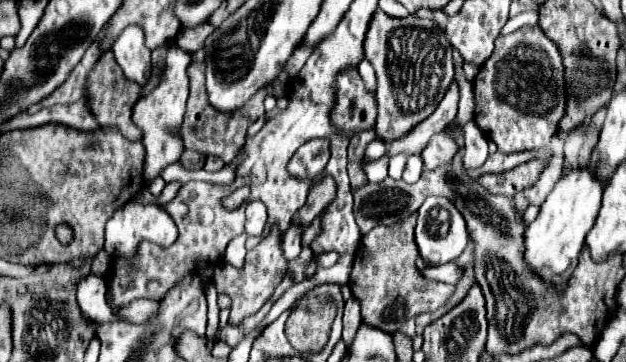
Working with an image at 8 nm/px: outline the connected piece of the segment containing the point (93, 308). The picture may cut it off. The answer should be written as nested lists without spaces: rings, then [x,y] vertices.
[[[90,274],[78,282],[78,304],[82,312],[98,322],[114,322],[118,316],[106,304],[106,282],[100,276]]]

